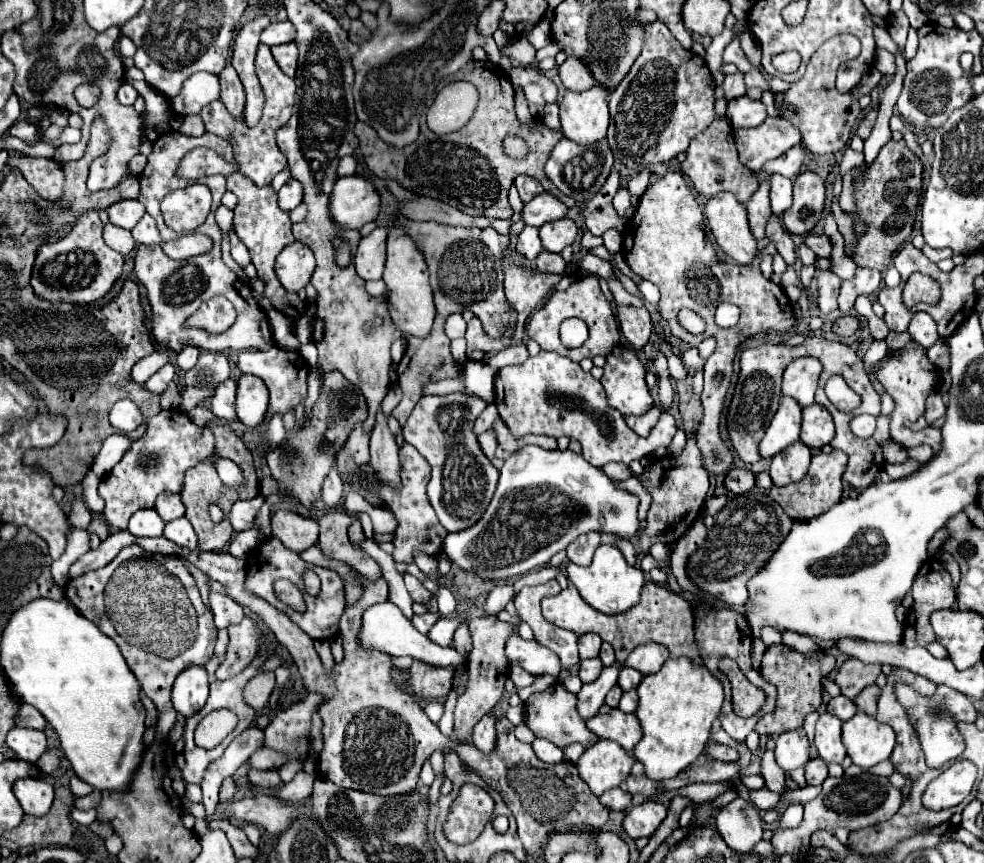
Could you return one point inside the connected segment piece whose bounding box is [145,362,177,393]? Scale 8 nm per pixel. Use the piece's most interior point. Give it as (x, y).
(158, 383)

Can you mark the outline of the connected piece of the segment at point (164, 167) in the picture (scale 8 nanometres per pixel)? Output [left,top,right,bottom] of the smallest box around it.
[139,131,233,241]

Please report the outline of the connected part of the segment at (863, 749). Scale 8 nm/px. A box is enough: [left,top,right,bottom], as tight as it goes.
[843,711,895,769]

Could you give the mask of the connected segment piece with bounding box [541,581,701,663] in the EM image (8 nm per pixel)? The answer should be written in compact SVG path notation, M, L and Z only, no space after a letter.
M647 581L643 585L643 591L641 591L641 601L635 607L631 607L629 611L623 611L619 615L605 615L605 613L599 613L599 611L591 609L591 605L587 605L583 601L583 597L579 595L575 585L569 585L559 595L543 599L541 607L543 607L545 619L551 621L553 625L575 631L577 635L583 635L583 633L601 635L603 641L613 645L619 663L623 663L627 659L627 655L637 645L647 643L647 641L663 643L669 649L671 657L687 655L689 659L701 663L701 655L697 653L697 645L695 645L695 639L693 639L693 607L689 605L687 599L683 599L681 595L665 589L659 583Z

